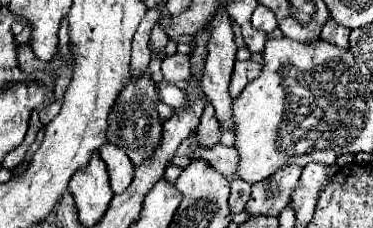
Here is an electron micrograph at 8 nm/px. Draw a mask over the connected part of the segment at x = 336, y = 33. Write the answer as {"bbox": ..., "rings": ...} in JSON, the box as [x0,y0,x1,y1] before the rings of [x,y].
{"bbox":[321,19,349,49],"rings":[[[329,19],[325,25],[323,25],[323,33],[321,33],[321,39],[323,41],[329,41],[329,43],[333,43],[333,45],[337,45],[337,47],[343,47],[343,49],[347,49],[349,47],[349,29],[347,27],[341,27],[341,25],[337,25],[333,19]]]}

